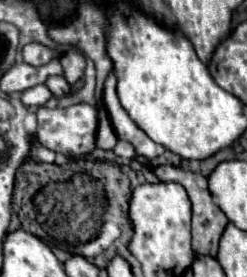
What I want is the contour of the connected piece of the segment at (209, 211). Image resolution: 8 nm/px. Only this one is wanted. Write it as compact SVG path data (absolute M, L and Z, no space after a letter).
M160 165L160 167L154 167L154 173L158 175L158 179L162 181L174 181L174 183L180 183L190 201L192 201L192 251L196 255L210 255L210 257L216 257L218 255L218 243L220 243L220 237L224 235L226 231L226 225L228 225L228 219L226 215L220 211L218 205L214 205L212 197L210 197L210 191L208 191L208 181L206 177L198 175L198 173L190 173L190 171L184 171L180 167L172 167L172 165Z

